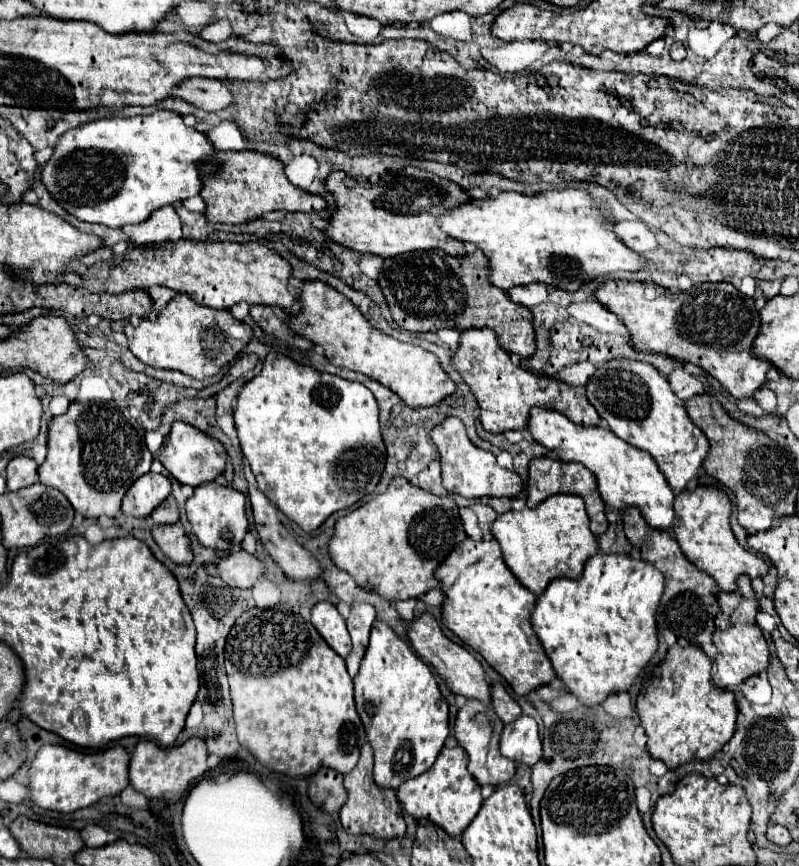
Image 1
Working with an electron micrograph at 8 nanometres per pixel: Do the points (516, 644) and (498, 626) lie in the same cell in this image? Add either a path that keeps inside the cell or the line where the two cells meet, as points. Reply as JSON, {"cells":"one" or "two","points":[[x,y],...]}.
{"cells":"one","points":[[499,644]]}

